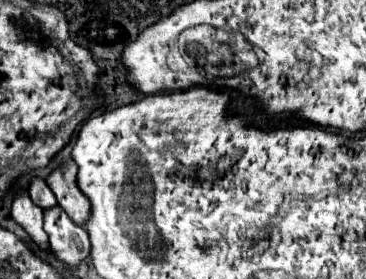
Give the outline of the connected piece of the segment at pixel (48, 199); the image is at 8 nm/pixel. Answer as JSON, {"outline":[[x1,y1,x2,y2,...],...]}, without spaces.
{"outline":[[32,176,32,178,30,178,28,194,30,194,30,198,34,200,34,204,40,206,40,208,52,208,52,206,56,206,56,198,54,198,52,190,50,190,48,184,46,184,42,178,38,178,38,176]]}

